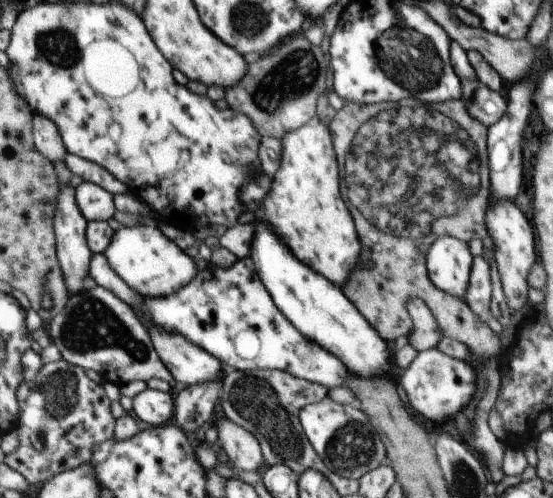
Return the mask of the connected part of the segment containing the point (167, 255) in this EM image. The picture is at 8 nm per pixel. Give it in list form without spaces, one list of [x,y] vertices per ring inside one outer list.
[[[155,224],[123,227],[115,231],[110,246],[103,253],[118,276],[146,298],[164,298],[174,294],[200,274],[196,259],[182,251]]]

